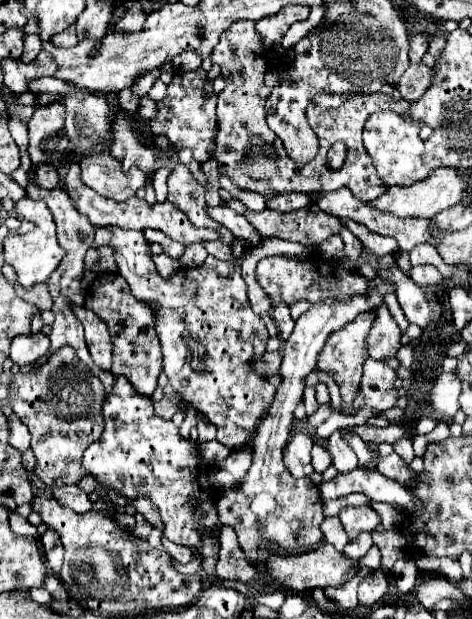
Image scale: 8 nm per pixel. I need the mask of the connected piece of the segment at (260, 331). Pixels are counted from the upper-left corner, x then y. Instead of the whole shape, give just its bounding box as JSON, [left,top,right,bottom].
[108,225,276,449]

